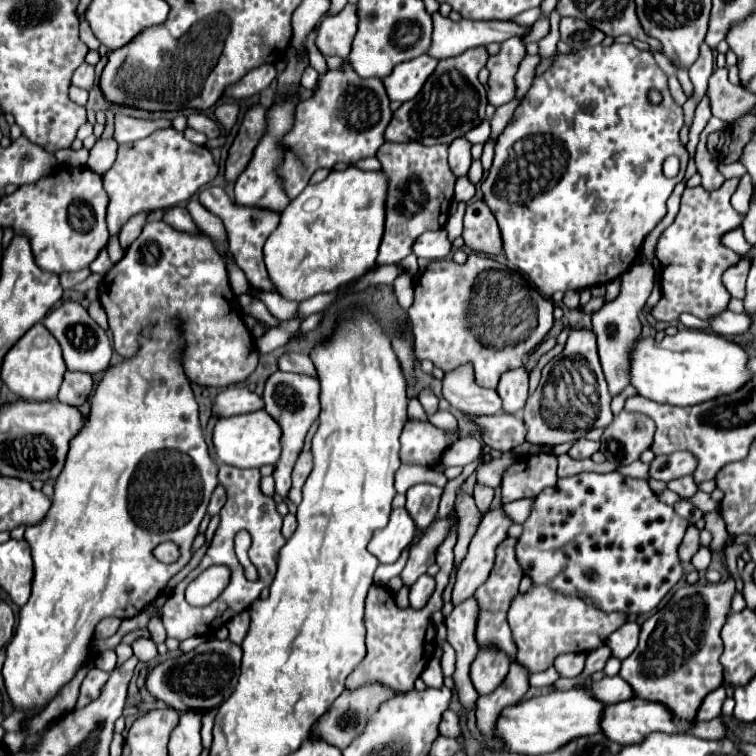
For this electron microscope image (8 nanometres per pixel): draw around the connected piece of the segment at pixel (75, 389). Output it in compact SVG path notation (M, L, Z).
M66 371L60 393L58 393L58 401L66 403L66 405L80 407L92 397L92 393L94 393L92 385L94 383L88 373L68 373Z

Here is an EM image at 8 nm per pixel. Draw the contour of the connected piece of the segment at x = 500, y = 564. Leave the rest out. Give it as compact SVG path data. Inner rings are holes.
M508 539L506 543L502 543L496 549L496 563L494 563L492 573L474 593L474 599L478 601L476 643L480 647L494 647L498 651L504 651L512 661L516 661L516 643L512 639L512 633L510 633L510 627L508 627L508 621L506 621L506 613L508 613L512 597L518 591L520 579L524 575L524 569L518 563L518 557L516 557L516 543L518 543L518 539Z

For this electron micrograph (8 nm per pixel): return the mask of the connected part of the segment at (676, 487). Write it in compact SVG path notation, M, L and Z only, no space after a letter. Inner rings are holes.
M688 475L688 477L680 477L680 479L676 479L676 481L670 481L668 483L668 489L670 491L674 491L674 493L678 493L682 499L690 499L696 491L698 491L698 485L692 481L692 477Z

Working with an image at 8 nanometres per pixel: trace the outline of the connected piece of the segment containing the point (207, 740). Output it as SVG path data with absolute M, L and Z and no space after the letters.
M212 709L208 713L204 713L202 717L202 745L208 749L212 743L212 727L214 727L214 719L216 719L218 709Z

